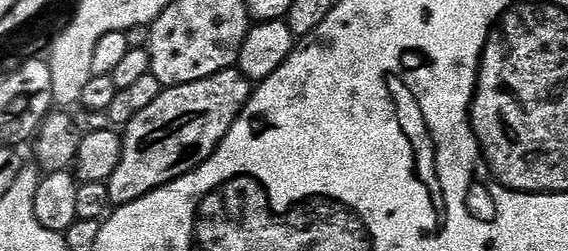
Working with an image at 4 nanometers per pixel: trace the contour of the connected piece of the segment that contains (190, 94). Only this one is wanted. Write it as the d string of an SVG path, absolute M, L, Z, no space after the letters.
M237 68L162 89L155 104L143 108L123 127L123 156L107 183L110 203L114 207L131 204L202 166L241 115L250 93L251 82Z

